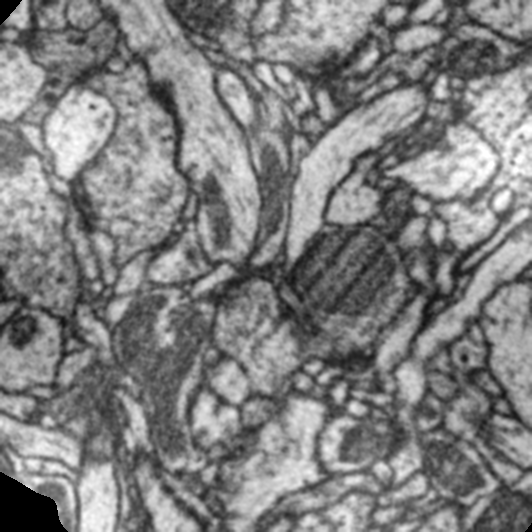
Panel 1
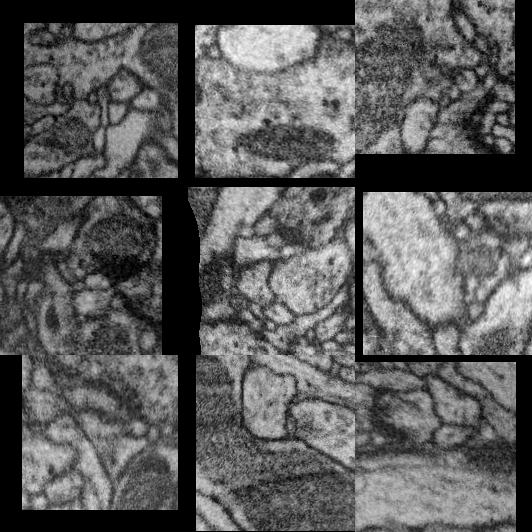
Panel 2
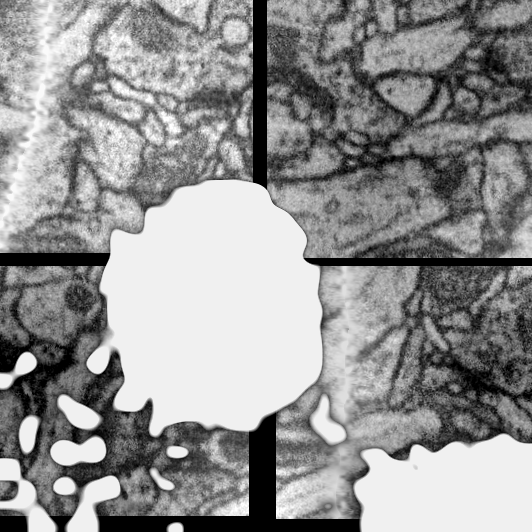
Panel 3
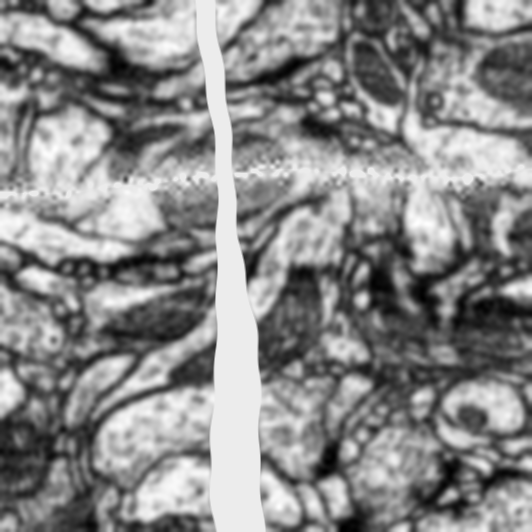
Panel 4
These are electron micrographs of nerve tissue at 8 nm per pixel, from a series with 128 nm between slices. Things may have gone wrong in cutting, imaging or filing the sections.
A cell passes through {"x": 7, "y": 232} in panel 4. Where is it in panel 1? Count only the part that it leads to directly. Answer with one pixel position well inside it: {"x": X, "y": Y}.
{"x": 326, "y": 167}

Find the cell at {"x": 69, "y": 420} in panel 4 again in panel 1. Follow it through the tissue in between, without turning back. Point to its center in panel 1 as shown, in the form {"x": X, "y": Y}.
{"x": 232, "y": 90}

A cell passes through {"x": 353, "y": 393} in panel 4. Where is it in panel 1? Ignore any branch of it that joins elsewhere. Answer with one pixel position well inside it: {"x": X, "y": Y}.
{"x": 133, "y": 277}

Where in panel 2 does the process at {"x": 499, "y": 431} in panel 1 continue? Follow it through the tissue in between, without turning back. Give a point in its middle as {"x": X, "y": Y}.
{"x": 456, "y": 409}

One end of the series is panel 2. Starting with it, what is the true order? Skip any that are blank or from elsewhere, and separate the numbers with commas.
2, 3, 1, 4

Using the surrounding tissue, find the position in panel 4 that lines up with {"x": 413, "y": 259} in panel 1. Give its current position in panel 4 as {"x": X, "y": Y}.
{"x": 163, "y": 148}

